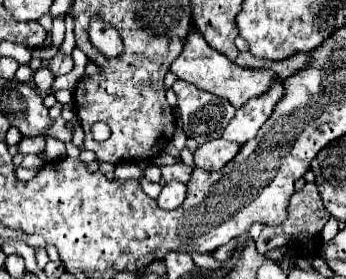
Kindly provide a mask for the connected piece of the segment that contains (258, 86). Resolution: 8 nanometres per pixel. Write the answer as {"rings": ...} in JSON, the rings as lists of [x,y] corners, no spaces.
{"rings":[[[191,30],[191,34],[187,36],[187,42],[185,42],[183,52],[171,64],[171,72],[177,74],[177,78],[181,78],[181,80],[185,80],[185,82],[189,82],[193,86],[197,86],[199,90],[205,90],[205,92],[211,92],[211,94],[215,94],[219,98],[229,100],[235,108],[243,106],[253,96],[265,94],[269,90],[271,82],[277,80],[277,76],[271,74],[271,70],[239,68],[235,62],[231,62],[223,54],[215,52],[197,30]]]}

